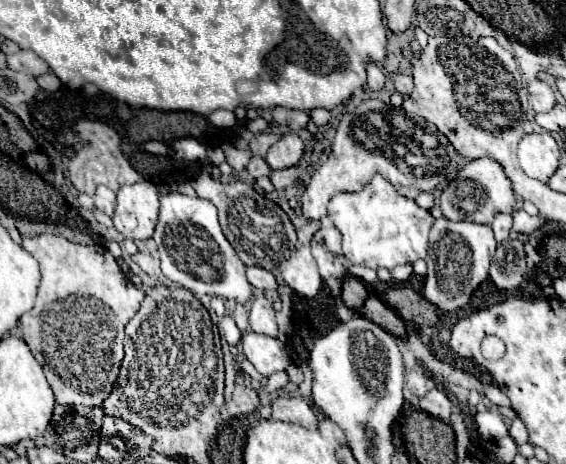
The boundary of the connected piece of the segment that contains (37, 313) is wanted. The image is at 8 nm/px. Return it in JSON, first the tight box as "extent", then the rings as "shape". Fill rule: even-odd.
{"extent":[21,235,145,407],"shape":[[[37,235],[25,237],[21,247],[31,253],[41,267],[37,301],[33,309],[21,317],[23,339],[35,355],[37,363],[43,367],[57,403],[99,407],[115,385],[123,361],[123,331],[129,319],[141,307],[145,293],[123,275],[115,257],[103,245],[79,245],[67,241],[61,235]]]}

